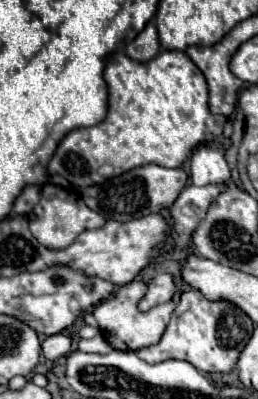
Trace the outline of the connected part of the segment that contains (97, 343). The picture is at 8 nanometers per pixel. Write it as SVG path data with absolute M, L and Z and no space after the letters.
M98 334L98 336L94 336L92 340L80 340L78 350L82 350L82 352L96 352L96 354L108 354L112 348L110 348L110 344L104 340L104 336Z

